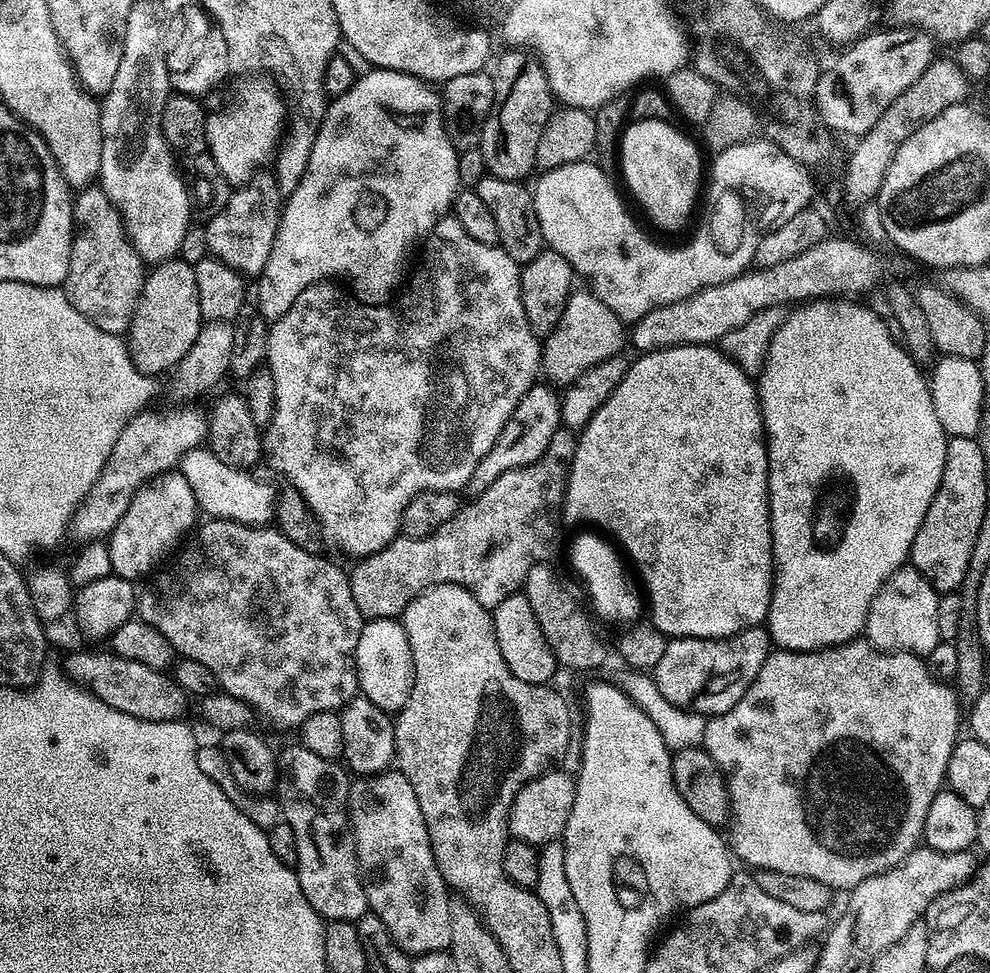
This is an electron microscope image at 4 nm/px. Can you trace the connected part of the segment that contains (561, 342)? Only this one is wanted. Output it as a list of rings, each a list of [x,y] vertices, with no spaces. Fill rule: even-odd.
[[[573,291],[572,297],[566,302],[566,310],[562,310],[562,318],[558,318],[558,326],[554,326],[554,330],[549,336],[543,337],[540,363],[543,375],[548,375],[546,380],[549,385],[567,386],[573,384],[583,372],[590,370],[590,366],[594,366],[611,356],[621,355],[622,349],[620,347],[626,344],[625,321],[619,320],[614,314],[614,310],[607,308],[592,291],[583,291]]]

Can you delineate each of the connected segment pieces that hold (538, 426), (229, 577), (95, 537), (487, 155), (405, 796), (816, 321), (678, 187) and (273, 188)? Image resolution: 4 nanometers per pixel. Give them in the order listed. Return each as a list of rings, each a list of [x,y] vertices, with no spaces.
[[[537,382],[530,390],[526,390],[526,394],[522,394],[518,406],[514,406],[514,414],[510,414],[506,426],[502,426],[498,442],[492,447],[490,454],[486,454],[486,458],[482,458],[478,466],[474,466],[474,474],[470,474],[470,482],[466,489],[467,495],[470,494],[469,497],[475,498],[490,490],[490,486],[494,486],[494,482],[498,482],[502,474],[533,464],[544,453],[546,446],[550,446],[554,434],[562,426],[560,396],[551,391],[555,392],[547,383]]]
[[[211,518],[205,519],[203,522],[205,524],[201,523],[191,533],[187,543],[179,549],[180,557],[176,561],[173,559],[163,570],[157,571],[147,581],[149,584],[144,589],[139,589],[139,619],[154,626],[154,630],[158,630],[158,634],[162,634],[162,638],[166,638],[166,642],[170,642],[173,653],[177,657],[202,662],[202,666],[210,666],[210,674],[214,674],[217,685],[223,691],[229,692],[234,698],[251,705],[259,713],[261,711],[268,719],[274,720],[284,728],[293,727],[292,729],[295,729],[303,724],[306,718],[310,718],[310,714],[334,712],[350,703],[358,695],[356,647],[366,621],[358,610],[358,602],[354,602],[354,594],[350,590],[348,581],[349,573],[345,569],[343,572],[334,561],[327,560],[324,556],[315,556],[317,554],[315,551],[298,546],[291,536],[284,535],[283,531],[276,529],[275,532],[272,526],[253,526],[233,520],[213,520]]]
[[[144,412],[131,417],[118,434],[110,458],[86,498],[76,507],[70,521],[70,532],[84,542],[100,542],[118,526],[122,514],[130,506],[134,494],[147,480],[173,471],[191,448],[199,448],[208,435],[208,422],[196,412],[176,412],[173,416],[156,417]]]
[[[508,50],[498,60],[496,72],[491,73],[496,101],[484,123],[479,150],[491,175],[523,181],[536,168],[538,138],[542,138],[542,130],[552,117],[554,97],[544,67],[535,55],[524,50]]]
[[[385,770],[353,779],[348,789],[348,818],[368,907],[374,915],[382,918],[382,922],[386,922],[386,930],[390,930],[397,946],[409,954],[450,949],[450,889],[436,865],[426,822],[418,798],[414,798],[414,786],[410,786],[398,770]]]
[[[819,298],[819,299],[816,299],[816,300],[810,300],[810,301],[807,301],[807,302],[804,302],[804,303],[801,303],[801,304],[800,304],[800,305],[799,305],[799,306],[796,306],[796,307],[793,307],[793,308],[792,308],[792,309],[791,309],[791,311],[789,311],[789,312],[792,312],[792,313],[790,313],[790,314],[789,314],[789,316],[788,316],[788,313],[787,313],[787,315],[785,315],[785,316],[784,316],[784,317],[783,317],[783,319],[781,319],[781,322],[780,322],[780,328],[779,328],[779,329],[778,329],[778,331],[777,331],[777,332],[776,332],[776,333],[775,333],[775,334],[774,334],[774,338],[773,338],[773,339],[772,339],[772,341],[771,341],[771,342],[770,342],[770,346],[769,346],[769,347],[768,347],[768,353],[767,353],[767,354],[766,354],[766,358],[765,358],[765,359],[764,359],[764,368],[763,368],[763,370],[762,370],[762,371],[760,371],[760,375],[759,375],[759,377],[758,377],[758,395],[759,395],[759,397],[760,397],[760,412],[761,412],[761,414],[763,414],[763,416],[764,416],[764,435],[765,435],[765,437],[766,437],[766,443],[767,443],[767,446],[768,446],[768,513],[769,513],[769,514],[770,514],[770,522],[771,522],[771,523],[772,523],[772,562],[773,562],[773,565],[774,565],[774,571],[773,571],[773,574],[772,574],[772,601],[771,601],[771,602],[770,602],[770,606],[769,606],[769,607],[768,607],[768,619],[767,619],[767,621],[766,621],[766,627],[767,627],[767,630],[768,630],[768,634],[769,634],[769,637],[770,637],[770,640],[771,640],[771,643],[772,643],[772,644],[773,644],[773,645],[775,645],[775,647],[776,647],[776,648],[777,648],[777,649],[780,649],[780,650],[783,650],[783,651],[786,651],[786,652],[817,652],[817,651],[818,651],[818,650],[819,650],[819,648],[832,648],[832,647],[834,647],[834,645],[836,645],[836,644],[845,644],[845,643],[846,643],[846,642],[850,642],[850,641],[851,641],[851,640],[854,640],[854,639],[857,639],[857,637],[859,637],[859,636],[860,636],[860,635],[861,635],[861,633],[863,633],[863,632],[864,632],[864,631],[865,631],[865,628],[866,628],[866,625],[867,625],[867,623],[868,623],[868,611],[869,611],[869,610],[870,610],[870,606],[871,606],[871,605],[872,605],[872,600],[873,600],[873,599],[874,599],[874,597],[876,597],[876,595],[877,595],[877,594],[878,594],[878,590],[879,590],[879,589],[880,589],[880,587],[881,587],[881,586],[883,586],[883,584],[885,584],[885,583],[886,583],[886,582],[887,582],[887,580],[889,580],[889,579],[890,579],[890,577],[892,577],[892,576],[893,576],[893,574],[894,574],[894,573],[895,573],[895,572],[896,572],[896,571],[897,571],[897,570],[898,570],[898,569],[899,569],[899,568],[902,568],[902,567],[905,567],[905,564],[906,564],[906,561],[907,561],[907,560],[908,560],[908,559],[909,559],[909,556],[910,556],[910,553],[911,553],[911,550],[912,550],[912,543],[913,543],[913,542],[914,542],[914,534],[918,534],[918,526],[922,526],[922,518],[926,518],[926,510],[930,510],[930,502],[934,502],[934,494],[935,494],[935,493],[936,493],[936,491],[937,491],[937,490],[938,490],[938,482],[942,482],[942,470],[943,470],[943,469],[944,469],[944,463],[945,463],[945,462],[946,462],[946,446],[947,446],[947,445],[948,445],[948,442],[949,442],[949,437],[948,437],[948,436],[947,436],[947,435],[946,435],[946,433],[945,433],[945,432],[944,432],[944,431],[943,431],[943,430],[942,430],[942,422],[938,422],[938,414],[934,414],[934,402],[933,402],[933,401],[932,401],[932,390],[931,390],[931,387],[930,387],[930,384],[929,384],[929,381],[928,381],[928,380],[927,380],[927,379],[926,379],[926,376],[925,376],[925,373],[924,373],[924,372],[923,372],[923,371],[922,371],[922,368],[921,368],[921,367],[920,367],[920,366],[919,366],[919,365],[917,365],[917,364],[915,364],[915,363],[914,363],[914,361],[912,361],[912,360],[911,360],[911,358],[910,358],[910,357],[909,357],[909,356],[908,356],[908,352],[907,352],[907,351],[906,351],[906,349],[904,349],[904,345],[903,345],[903,344],[902,344],[902,343],[901,343],[901,341],[900,341],[900,340],[899,340],[899,339],[897,339],[897,337],[896,337],[896,336],[895,336],[895,335],[894,335],[894,332],[893,332],[893,329],[892,329],[892,328],[891,328],[891,327],[890,327],[890,324],[889,324],[889,321],[888,321],[888,320],[887,320],[887,319],[885,319],[885,320],[886,320],[886,321],[884,321],[884,320],[883,320],[883,318],[882,318],[882,317],[880,317],[880,316],[879,316],[879,314],[878,314],[878,313],[876,313],[876,312],[871,312],[871,310],[870,310],[870,309],[868,309],[868,308],[867,308],[867,306],[866,306],[866,305],[864,305],[864,304],[856,304],[856,303],[860,303],[860,302],[853,302],[853,301],[852,301],[852,300],[851,300],[851,299],[848,299],[848,298]]]
[[[632,120],[631,123],[625,127],[618,145],[618,168],[621,173],[624,171],[624,180],[628,183],[629,190],[636,195],[636,200],[642,207],[644,207],[645,214],[648,215],[658,227],[665,228],[668,232],[678,231],[679,228],[691,218],[692,207],[696,204],[696,195],[698,195],[699,192],[701,195],[702,192],[702,180],[700,184],[700,152],[694,145],[692,145],[691,138],[683,136],[674,125],[675,123],[667,120]]]
[[[261,170],[246,184],[239,185],[233,191],[232,197],[226,202],[226,206],[217,216],[207,221],[208,229],[204,232],[204,240],[213,257],[221,260],[226,266],[230,266],[245,278],[259,277],[266,266],[266,258],[270,258],[270,250],[274,246],[276,231],[280,225],[280,214],[282,211],[282,193],[276,185],[276,177],[271,171]]]

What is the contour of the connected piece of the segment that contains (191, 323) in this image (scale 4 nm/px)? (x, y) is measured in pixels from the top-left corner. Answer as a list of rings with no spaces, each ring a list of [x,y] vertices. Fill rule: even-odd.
[[[180,259],[164,260],[145,275],[144,285],[126,333],[130,358],[134,362],[134,366],[144,376],[156,378],[159,377],[159,372],[164,372],[167,368],[168,371],[175,369],[180,359],[190,350],[190,346],[194,346],[202,327],[200,307],[198,306],[198,278],[194,278],[193,265]]]

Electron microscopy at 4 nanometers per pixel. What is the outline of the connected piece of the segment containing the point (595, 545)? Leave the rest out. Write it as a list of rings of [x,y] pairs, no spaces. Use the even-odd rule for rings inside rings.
[[[582,530],[570,544],[570,564],[582,578],[594,608],[593,615],[599,620],[627,626],[637,623],[643,616],[643,599],[630,592],[624,570],[625,561],[615,545],[603,535],[592,530]]]

